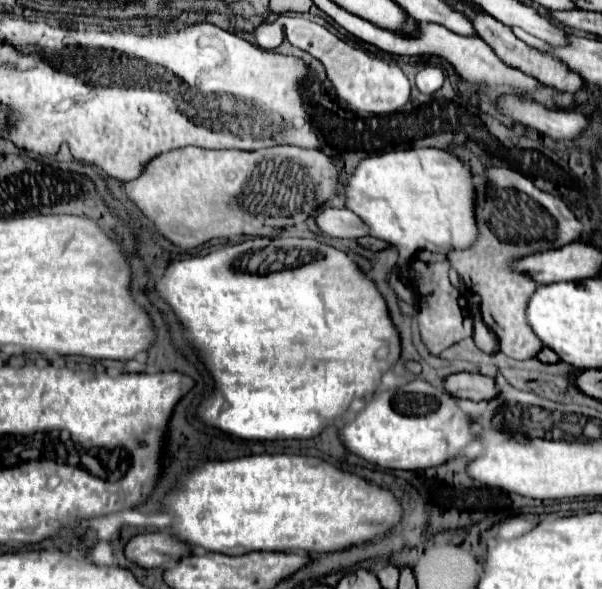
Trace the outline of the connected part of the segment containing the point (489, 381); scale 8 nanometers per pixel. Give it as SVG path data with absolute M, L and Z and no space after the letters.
M459 372L443 378L443 388L453 398L467 398L473 402L491 400L493 396L497 396L493 378L481 374L469 374L469 372Z

